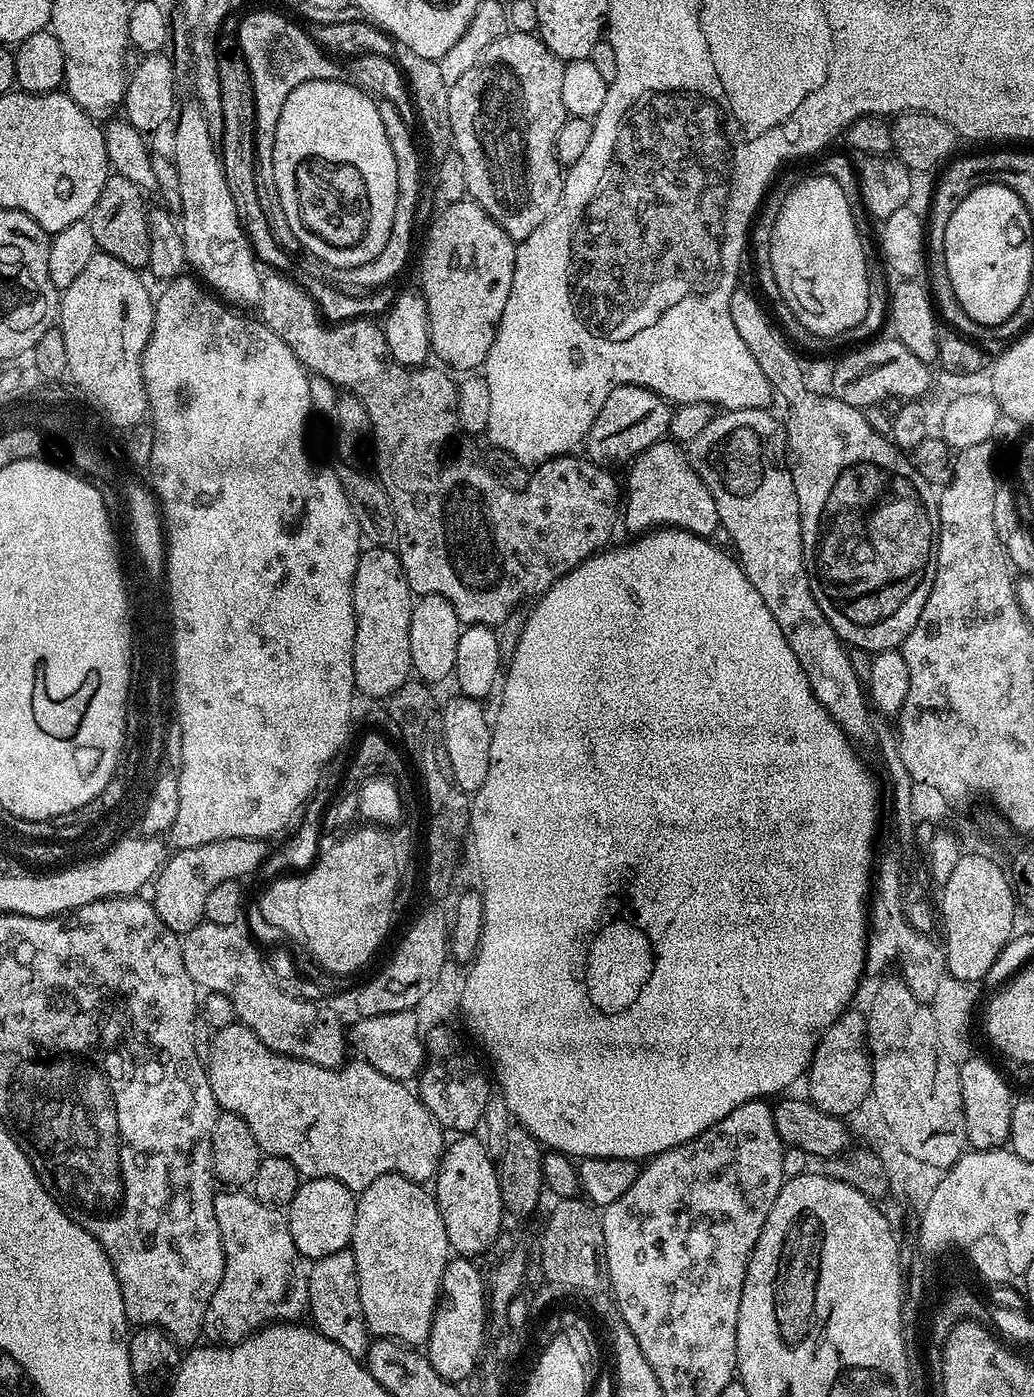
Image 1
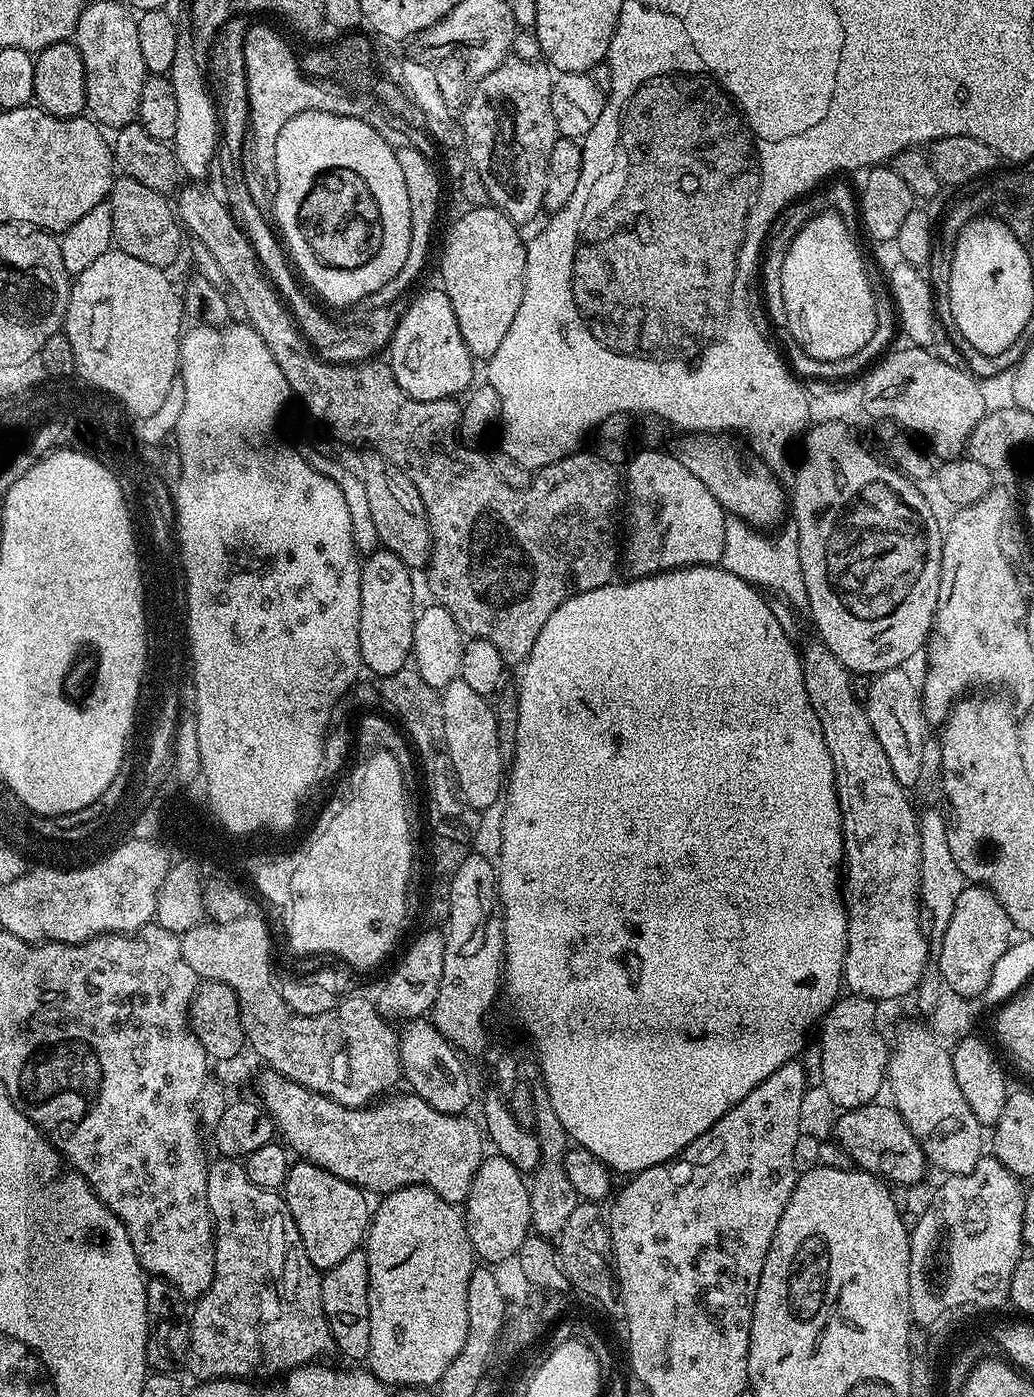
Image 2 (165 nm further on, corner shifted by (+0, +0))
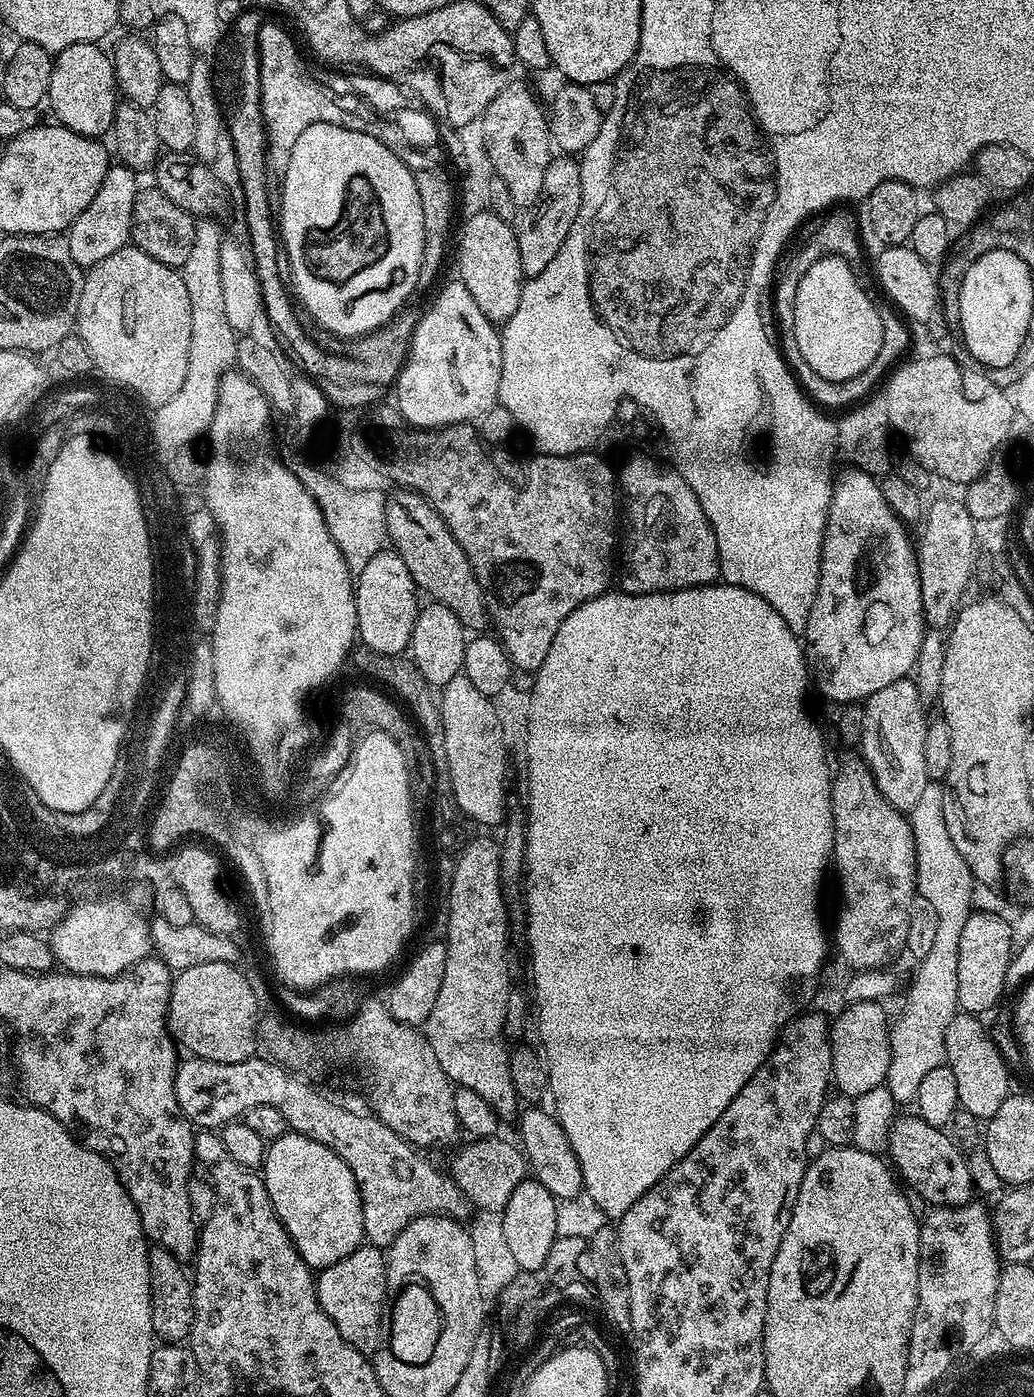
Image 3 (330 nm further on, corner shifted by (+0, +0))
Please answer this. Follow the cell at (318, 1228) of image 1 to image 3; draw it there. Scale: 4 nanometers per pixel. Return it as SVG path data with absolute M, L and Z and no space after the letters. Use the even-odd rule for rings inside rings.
M291 1130L285 1132L267 1145L262 1179L286 1234L309 1268L334 1266L365 1243L358 1182L350 1174L350 1166L322 1142Z

